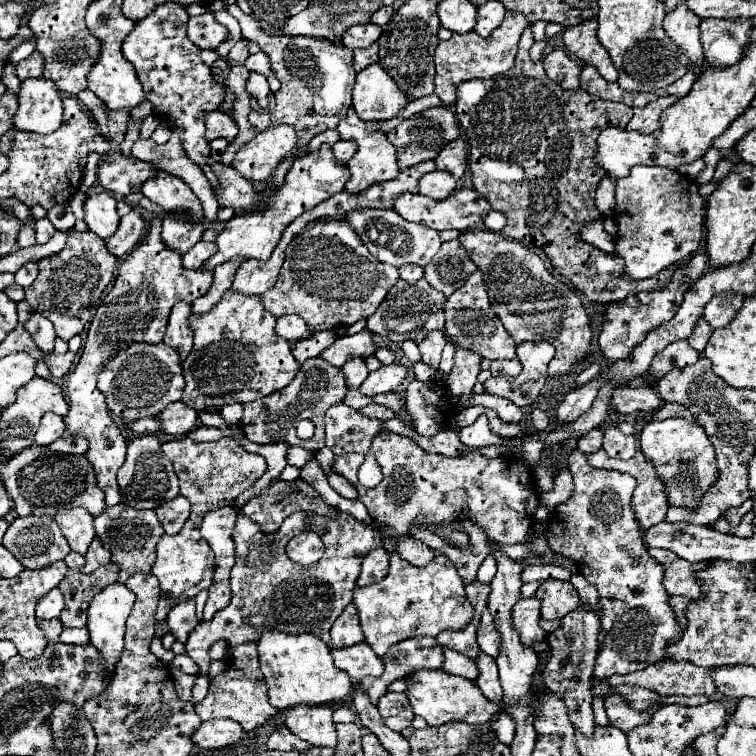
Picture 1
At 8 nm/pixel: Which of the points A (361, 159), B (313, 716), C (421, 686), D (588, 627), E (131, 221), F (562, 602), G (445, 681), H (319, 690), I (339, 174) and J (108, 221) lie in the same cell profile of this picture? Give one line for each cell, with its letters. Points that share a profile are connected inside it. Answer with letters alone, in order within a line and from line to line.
A
B
C G
D
E
F
H
I
J

